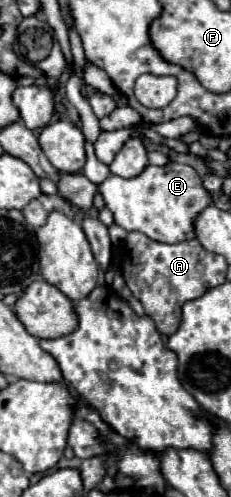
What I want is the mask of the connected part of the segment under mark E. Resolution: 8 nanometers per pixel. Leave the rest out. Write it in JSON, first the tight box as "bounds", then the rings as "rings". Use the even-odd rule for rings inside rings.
{"bounds":[99,162,213,244],"rings":[[[169,162],[167,166],[147,166],[139,176],[135,178],[119,178],[119,176],[109,176],[101,186],[99,186],[105,206],[113,212],[115,224],[119,224],[125,230],[137,230],[149,236],[151,240],[165,242],[165,244],[175,244],[175,242],[185,242],[195,238],[195,218],[213,204],[213,194],[203,188],[203,178],[197,174],[195,168],[179,162]]]}

